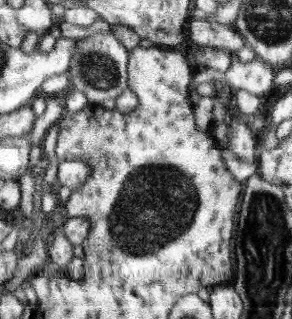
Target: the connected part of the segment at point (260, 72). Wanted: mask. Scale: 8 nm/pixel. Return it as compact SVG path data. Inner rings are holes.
M233 58L226 71L219 72L208 68L201 69L192 76L192 81L195 86L212 80L222 82L229 87L243 89L243 91L247 91L247 93L262 99L265 97L265 93L269 93L272 90L273 78L273 71L271 71L267 62L254 59L243 63Z

